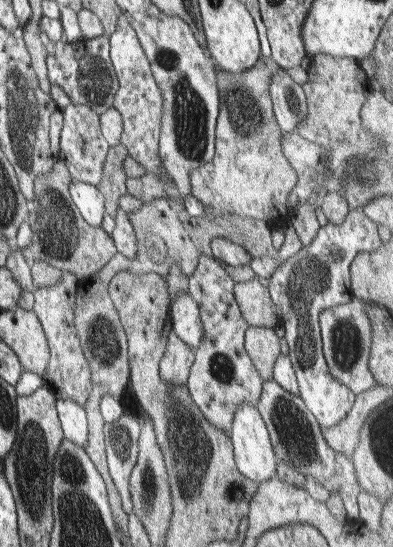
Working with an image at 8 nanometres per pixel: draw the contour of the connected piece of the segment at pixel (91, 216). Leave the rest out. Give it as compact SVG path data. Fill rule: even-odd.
M73 181L69 191L74 206L85 219L85 222L93 227L101 226L106 210L104 209L104 196L98 190L98 186Z

